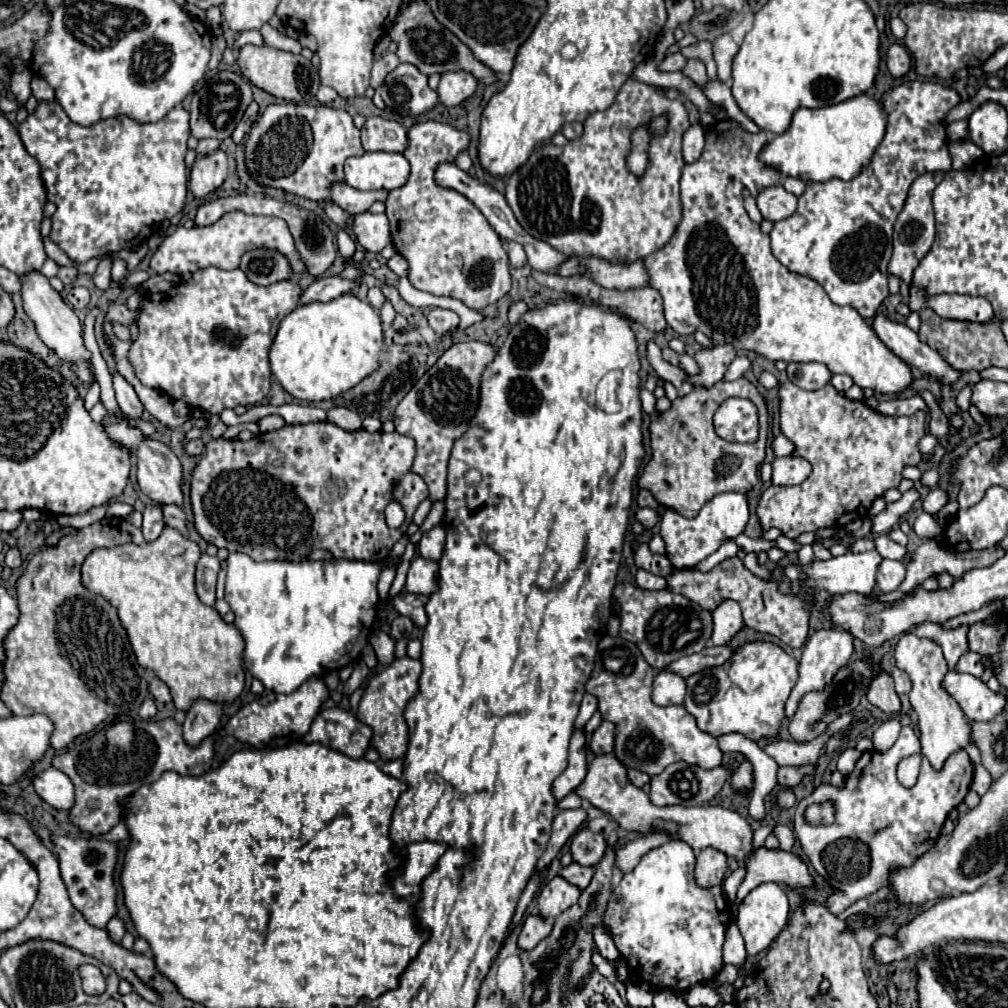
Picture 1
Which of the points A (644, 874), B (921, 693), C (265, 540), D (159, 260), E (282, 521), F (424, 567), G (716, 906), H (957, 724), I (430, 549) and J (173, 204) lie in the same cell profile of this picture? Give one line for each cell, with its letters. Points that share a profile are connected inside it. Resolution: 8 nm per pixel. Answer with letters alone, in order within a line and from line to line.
A G
B H
C E
D
F
I
J

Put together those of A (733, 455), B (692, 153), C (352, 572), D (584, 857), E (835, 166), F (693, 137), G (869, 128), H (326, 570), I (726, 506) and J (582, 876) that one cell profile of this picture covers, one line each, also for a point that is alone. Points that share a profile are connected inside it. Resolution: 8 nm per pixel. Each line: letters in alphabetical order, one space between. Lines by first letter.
A
B F
C H
D
E G
I
J

